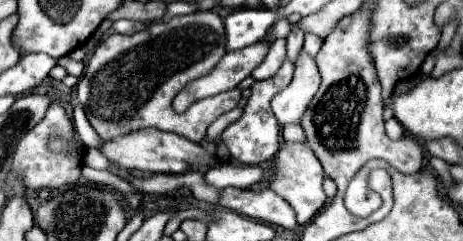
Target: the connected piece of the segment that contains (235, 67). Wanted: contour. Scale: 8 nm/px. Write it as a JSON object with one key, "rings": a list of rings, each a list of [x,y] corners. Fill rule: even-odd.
{"rings":[[[257,42],[251,48],[241,48],[237,52],[227,52],[217,64],[215,68],[197,78],[191,80],[173,100],[173,110],[175,112],[185,112],[193,102],[201,100],[201,98],[209,98],[215,94],[221,94],[225,90],[233,90],[237,88],[237,84],[241,80],[245,80],[251,70],[263,62],[263,58],[267,56],[269,50],[269,42]]]}

